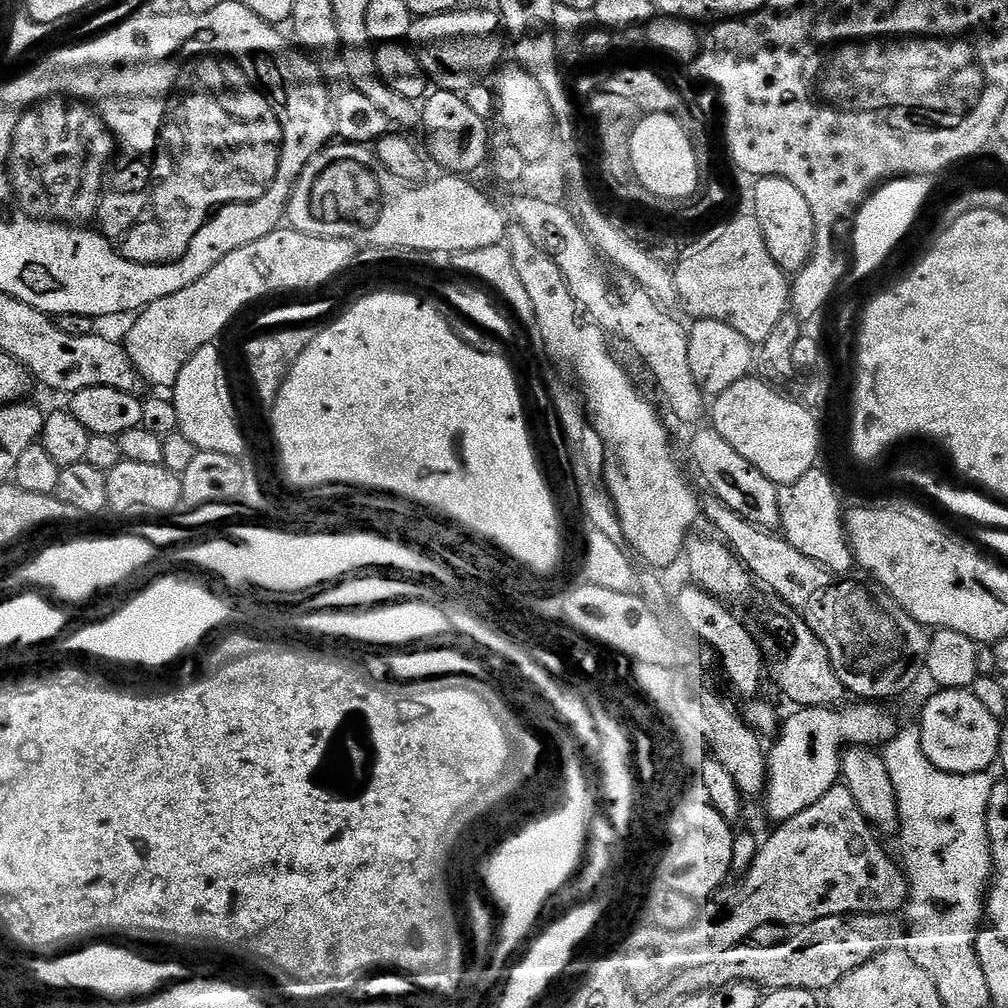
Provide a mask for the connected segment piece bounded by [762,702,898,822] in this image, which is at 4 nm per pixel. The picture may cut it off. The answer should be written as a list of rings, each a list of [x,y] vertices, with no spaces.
[[[852,703],[856,704],[830,708],[797,707],[796,713],[781,723],[777,740],[766,752],[767,788],[762,793],[769,818],[776,820],[772,822],[783,822],[794,818],[794,814],[802,814],[802,810],[814,806],[826,790],[838,783],[843,749],[853,744],[883,746],[895,738],[898,722],[884,709],[887,707],[883,703]]]

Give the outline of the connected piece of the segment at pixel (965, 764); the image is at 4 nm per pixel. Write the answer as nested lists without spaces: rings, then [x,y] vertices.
[[[946,688],[933,693],[918,719],[921,746],[926,758],[930,758],[930,762],[943,772],[974,774],[989,771],[1000,755],[1001,721],[996,720],[970,690]]]

